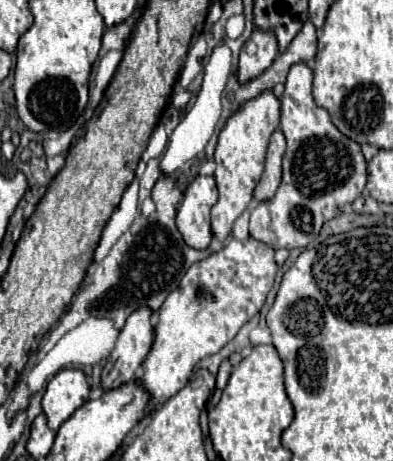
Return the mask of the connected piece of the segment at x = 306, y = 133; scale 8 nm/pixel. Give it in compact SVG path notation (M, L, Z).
M307 64L291 66L281 96L281 130L287 138L283 180L277 194L269 202L259 202L251 212L251 236L275 250L309 246L319 236L323 222L337 216L345 204L351 204L367 182L367 162L361 146L343 136L333 126L327 110L313 102L311 84L313 72Z

